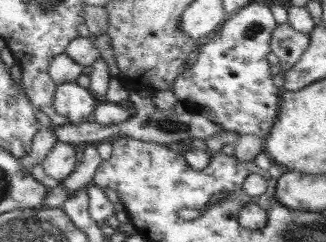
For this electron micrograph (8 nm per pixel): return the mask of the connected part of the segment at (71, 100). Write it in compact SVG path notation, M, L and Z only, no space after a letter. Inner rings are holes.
M75 82L58 85L53 107L73 124L93 120L98 108L97 97Z

